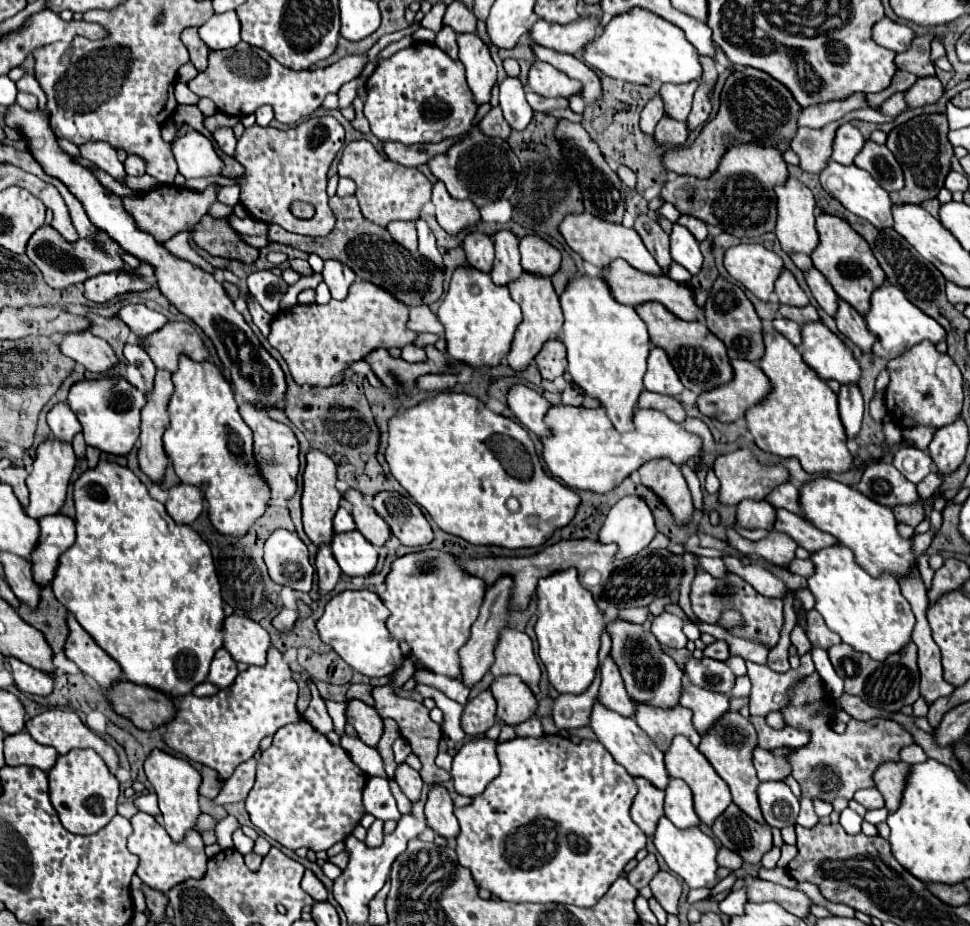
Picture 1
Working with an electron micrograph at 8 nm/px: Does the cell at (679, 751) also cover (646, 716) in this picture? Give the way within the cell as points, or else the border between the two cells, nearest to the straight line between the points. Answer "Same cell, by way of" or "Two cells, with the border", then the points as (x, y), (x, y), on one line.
Two cells, with the border (664, 752), (667, 751), (667, 749), (671, 746), (673, 739), (677, 735), (684, 735), (695, 747), (699, 748)

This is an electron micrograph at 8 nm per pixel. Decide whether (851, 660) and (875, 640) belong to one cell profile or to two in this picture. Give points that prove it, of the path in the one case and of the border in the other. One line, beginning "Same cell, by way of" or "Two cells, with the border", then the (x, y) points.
Two cells, with the border (842, 642), (876, 660), (885, 660), (890, 654), (895, 654), (897, 651), (902, 650), (906, 644), (912, 642)

